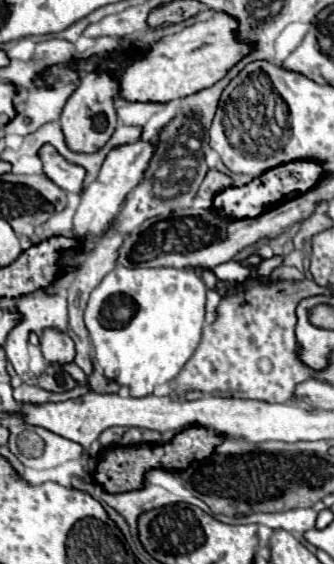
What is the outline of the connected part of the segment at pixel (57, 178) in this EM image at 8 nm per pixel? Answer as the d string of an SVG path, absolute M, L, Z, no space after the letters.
M45 145L41 149L41 161L43 161L43 171L45 175L59 185L65 191L71 193L81 193L83 189L83 179L85 179L85 169L81 169L79 165L69 165L55 149L49 149L49 145Z

